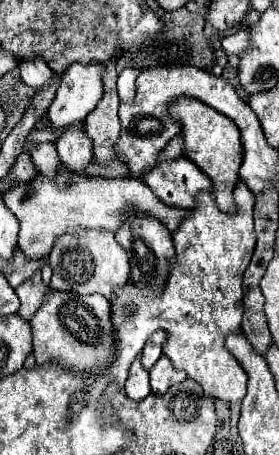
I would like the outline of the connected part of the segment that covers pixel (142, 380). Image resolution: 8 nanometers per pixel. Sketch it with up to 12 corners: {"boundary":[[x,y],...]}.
{"boundary":[[140,359],[130,365],[126,395],[134,401],[152,393],[148,371]]}

